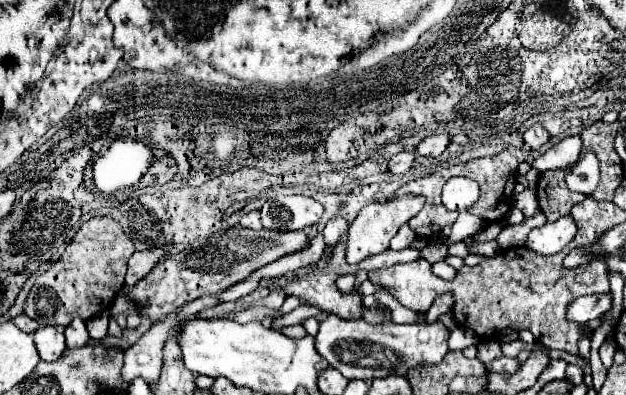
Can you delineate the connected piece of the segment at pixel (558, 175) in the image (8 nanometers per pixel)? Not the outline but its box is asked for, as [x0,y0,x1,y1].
[537,170,585,222]

